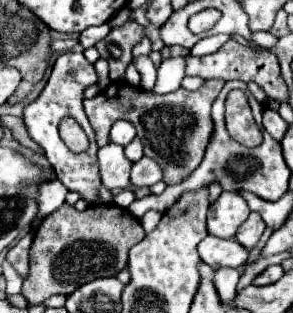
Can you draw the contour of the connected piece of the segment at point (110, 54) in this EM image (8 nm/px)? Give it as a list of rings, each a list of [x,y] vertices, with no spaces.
[[[129,20],[127,24],[113,28],[101,42],[95,44],[101,58],[109,62],[109,78],[113,82],[119,82],[125,78],[125,70],[129,62],[133,60],[131,48],[145,36],[143,26],[139,26],[135,20]]]

